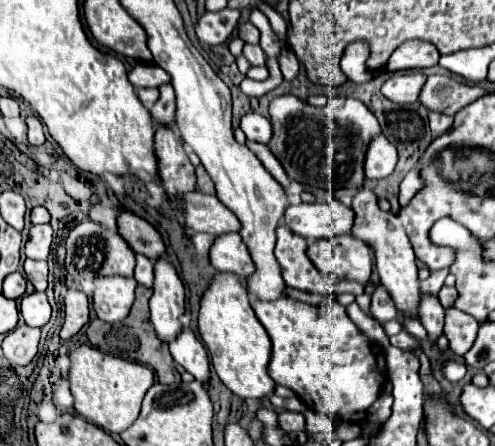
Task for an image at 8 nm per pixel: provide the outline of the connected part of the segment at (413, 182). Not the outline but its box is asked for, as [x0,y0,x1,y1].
[399,168,421,206]

